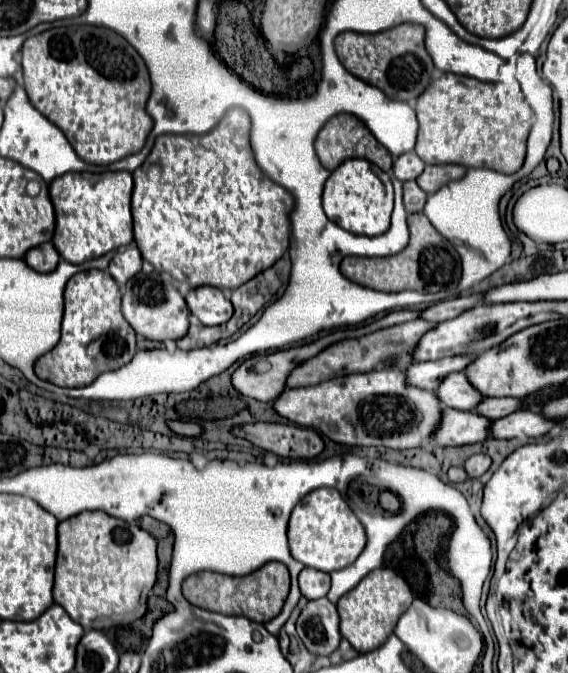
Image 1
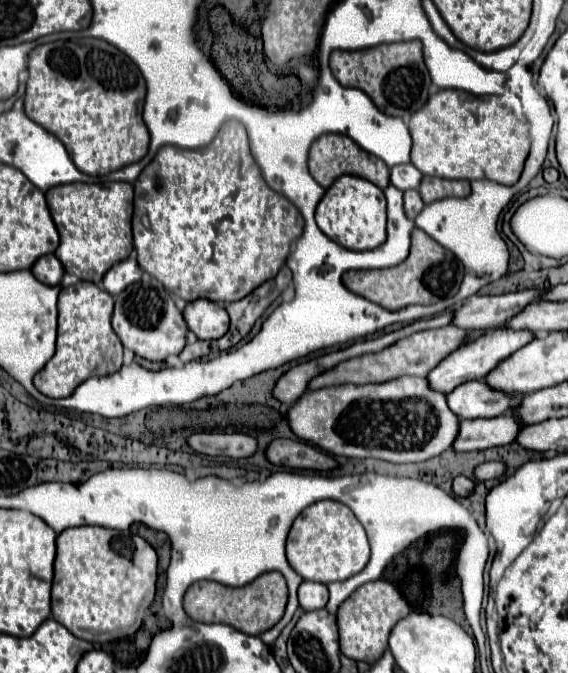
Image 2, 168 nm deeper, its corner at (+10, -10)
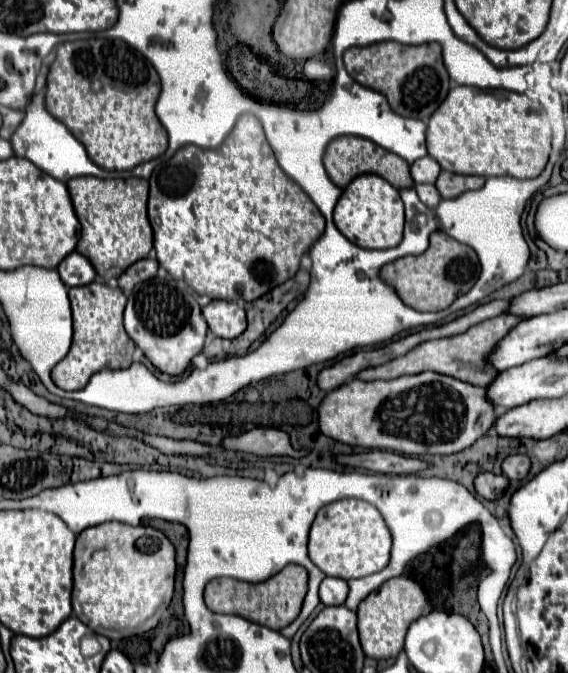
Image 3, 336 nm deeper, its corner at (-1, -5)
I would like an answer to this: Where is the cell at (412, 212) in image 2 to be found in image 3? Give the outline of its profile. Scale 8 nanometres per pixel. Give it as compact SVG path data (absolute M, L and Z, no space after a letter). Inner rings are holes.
M416 185L416 193L418 193L420 201L426 203L430 209L434 209L440 203L440 199L442 199L434 185Z

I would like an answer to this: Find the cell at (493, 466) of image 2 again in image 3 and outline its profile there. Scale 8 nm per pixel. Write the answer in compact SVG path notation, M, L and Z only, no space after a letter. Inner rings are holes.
M510 455L502 463L502 471L510 481L522 481L530 471L530 459L526 455Z

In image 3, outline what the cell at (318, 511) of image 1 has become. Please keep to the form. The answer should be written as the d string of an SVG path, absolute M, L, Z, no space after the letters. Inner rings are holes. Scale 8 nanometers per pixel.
M342 499L322 507L310 529L310 559L330 577L360 579L382 571L390 561L392 535L380 511L360 499Z

